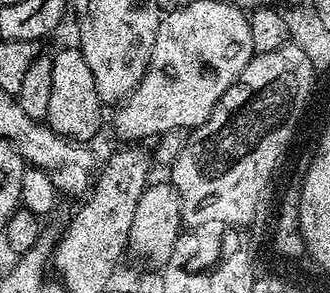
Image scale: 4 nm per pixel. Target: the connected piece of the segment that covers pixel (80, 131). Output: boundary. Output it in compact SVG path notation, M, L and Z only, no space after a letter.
M78 47L63 48L51 56L53 62L53 91L49 98L46 125L48 128L76 142L91 142L99 132L99 123L103 120L104 104L99 101L97 86L93 82L93 70L85 62Z

